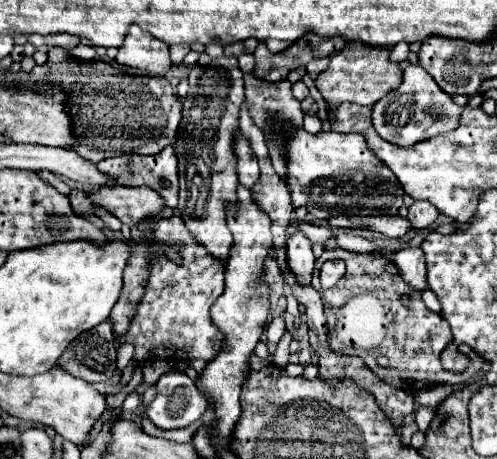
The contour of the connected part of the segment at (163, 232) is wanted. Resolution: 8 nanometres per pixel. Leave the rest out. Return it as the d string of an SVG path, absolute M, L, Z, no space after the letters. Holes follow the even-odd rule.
M169 216L159 218L153 228L153 240L149 242L149 268L143 300L137 304L135 316L131 318L129 330L117 336L117 344L135 346L137 366L145 366L151 358L201 358L211 360L217 352L217 328L209 324L209 306L223 290L223 262L213 258L203 244L185 226L183 218ZM167 248L181 254L181 264L167 256Z

